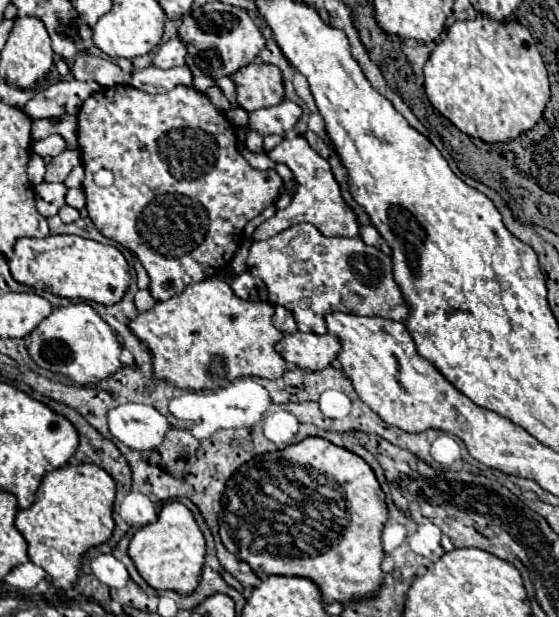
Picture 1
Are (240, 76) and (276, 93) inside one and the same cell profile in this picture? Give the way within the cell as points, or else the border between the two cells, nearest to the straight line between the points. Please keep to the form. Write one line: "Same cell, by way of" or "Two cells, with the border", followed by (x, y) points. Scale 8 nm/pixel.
Same cell, by way of (267, 90)

